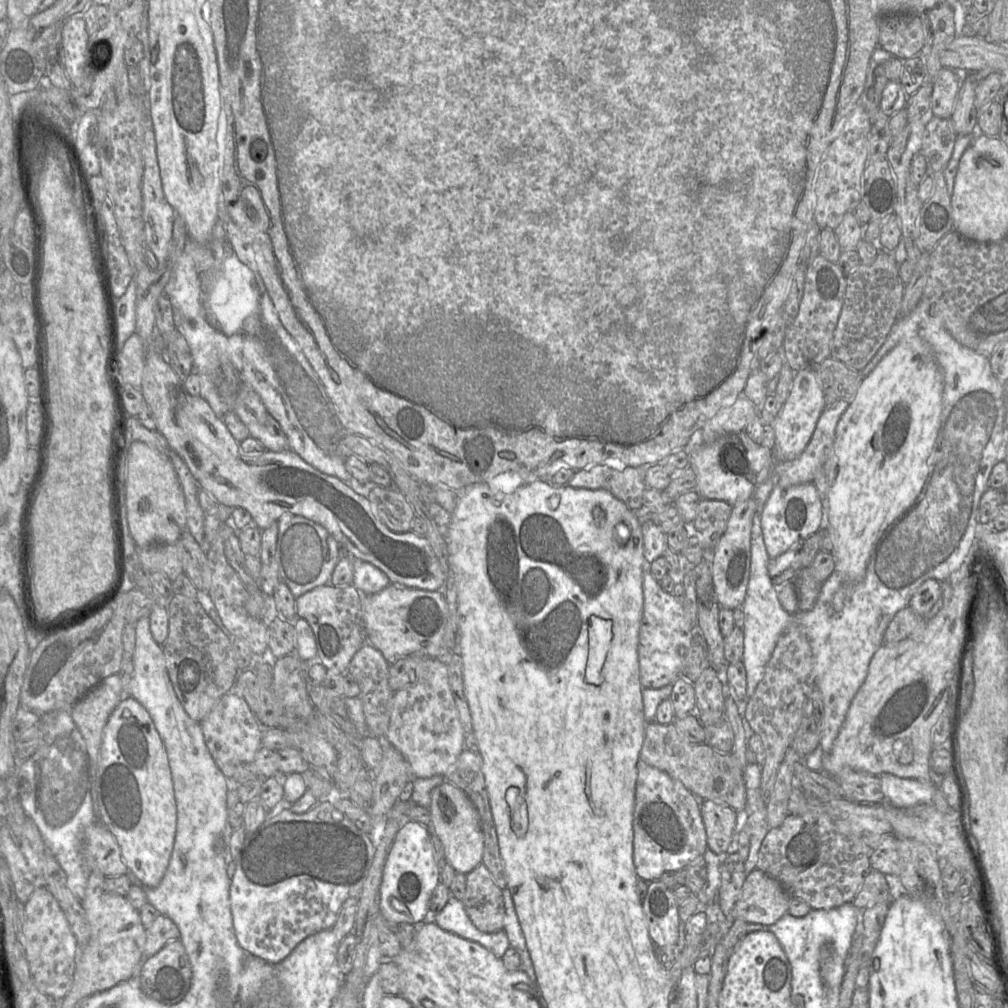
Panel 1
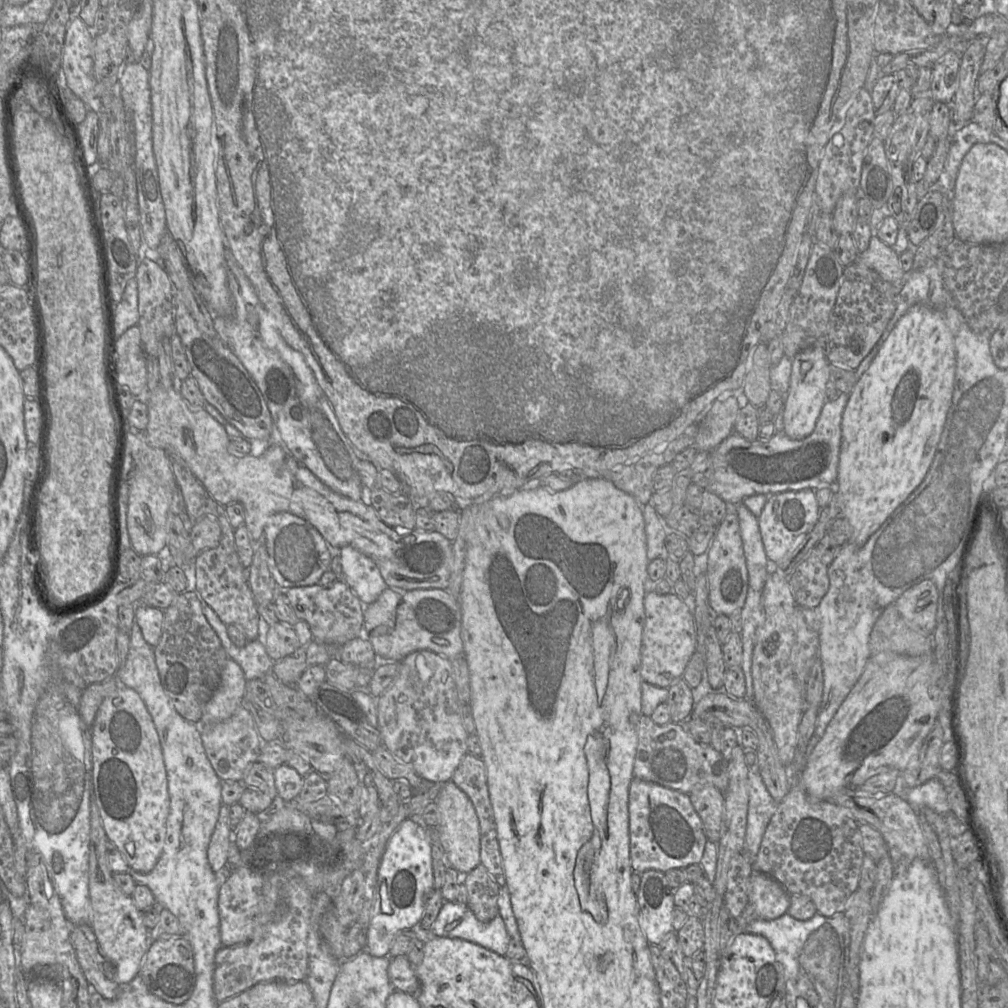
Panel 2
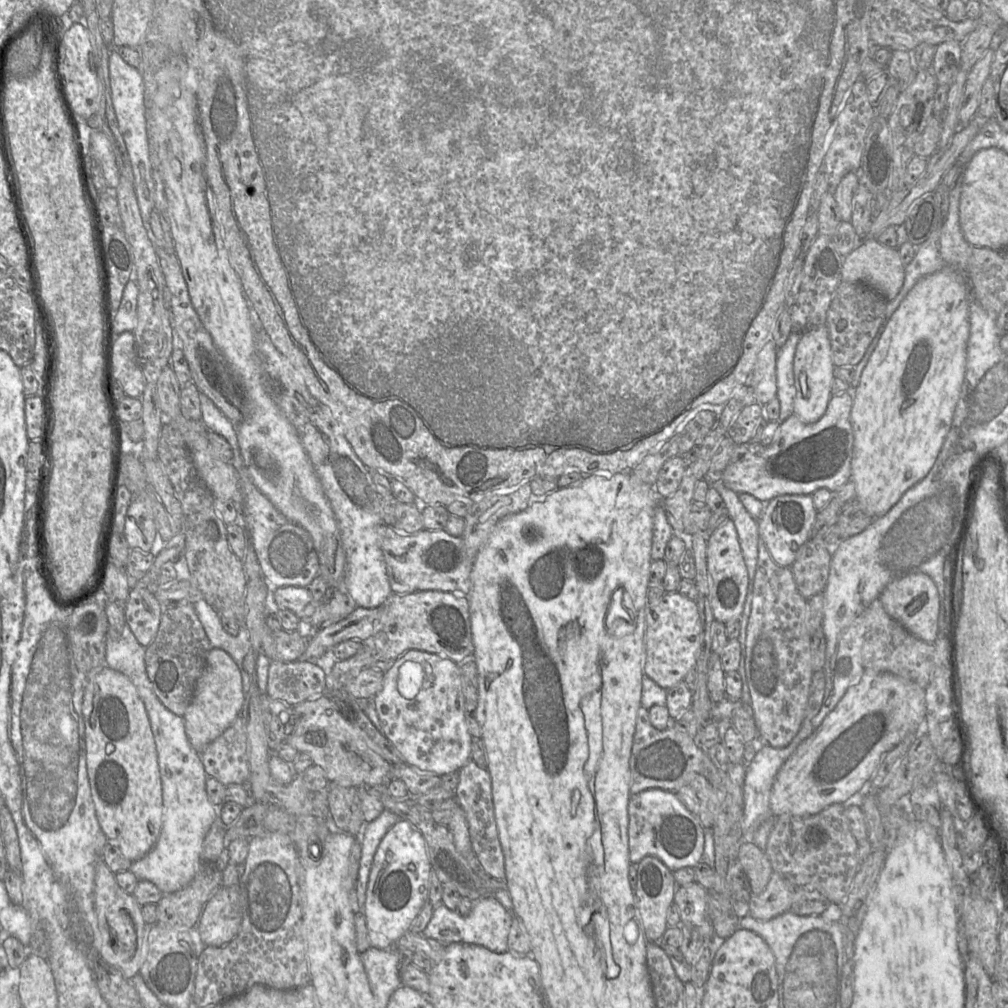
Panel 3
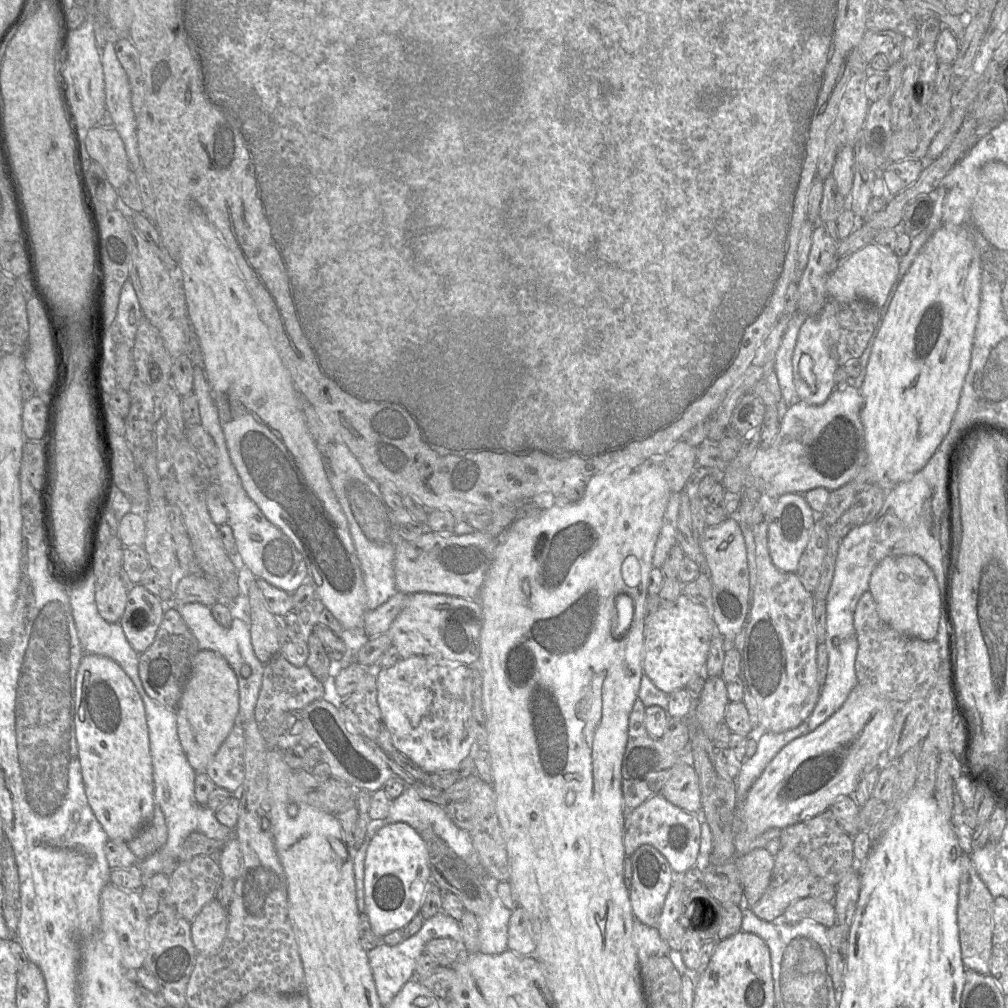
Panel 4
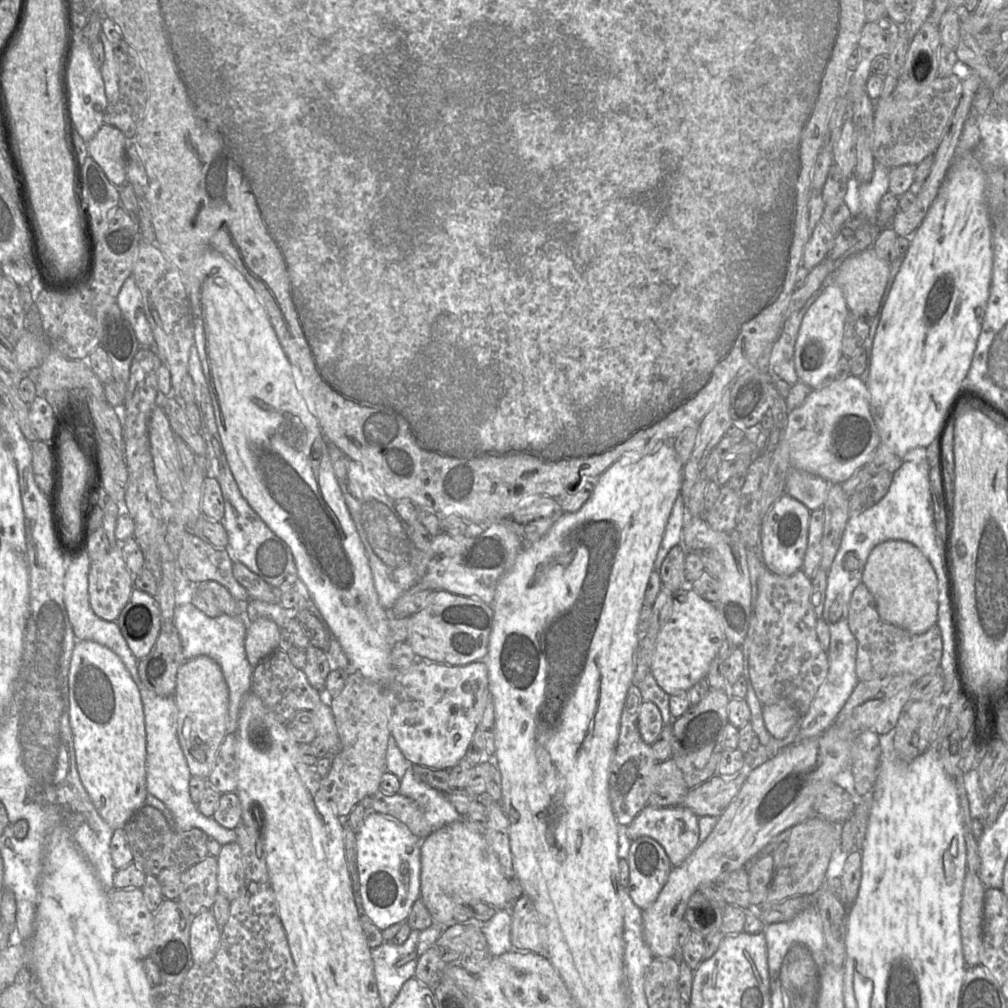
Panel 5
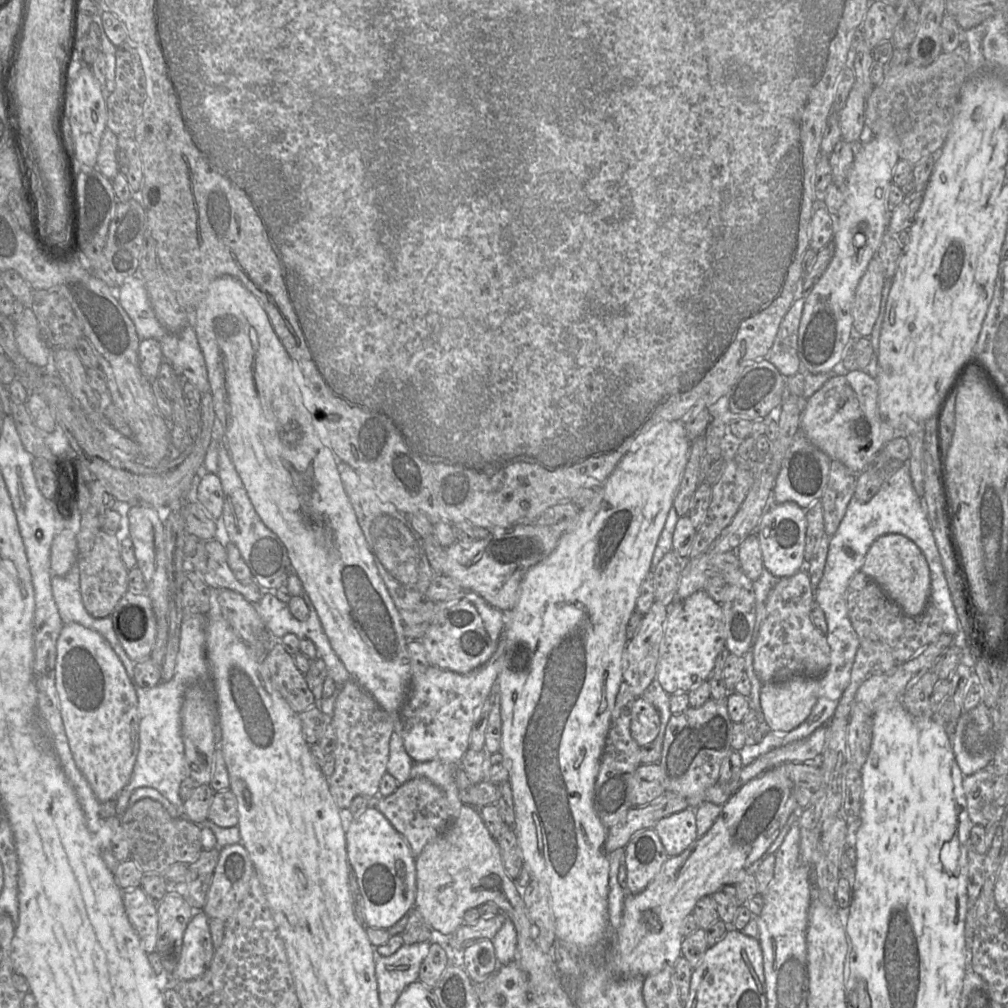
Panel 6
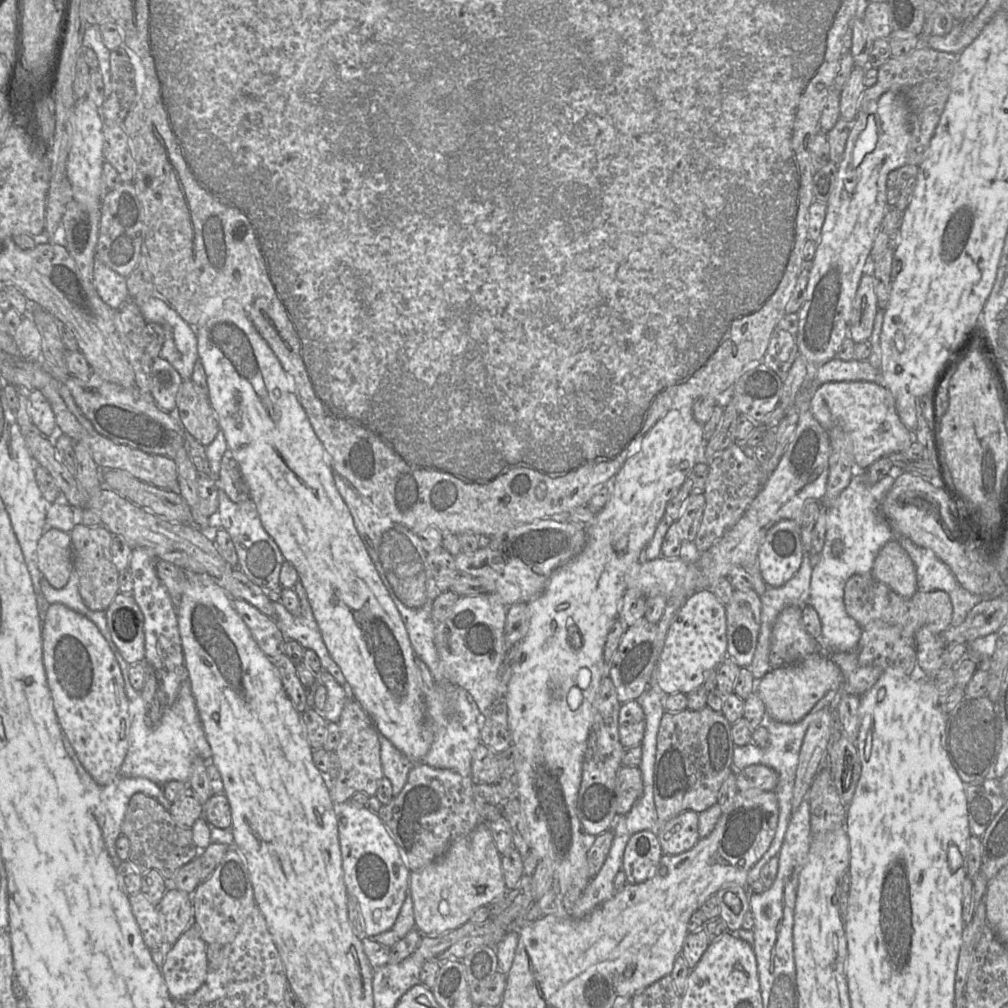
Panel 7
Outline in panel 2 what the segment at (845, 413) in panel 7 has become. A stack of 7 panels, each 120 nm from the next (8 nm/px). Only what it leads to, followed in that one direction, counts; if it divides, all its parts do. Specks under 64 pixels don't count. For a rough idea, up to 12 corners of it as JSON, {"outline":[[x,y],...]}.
{"outline":[[848,394],[813,432],[732,433],[706,489],[725,503],[835,486]]}

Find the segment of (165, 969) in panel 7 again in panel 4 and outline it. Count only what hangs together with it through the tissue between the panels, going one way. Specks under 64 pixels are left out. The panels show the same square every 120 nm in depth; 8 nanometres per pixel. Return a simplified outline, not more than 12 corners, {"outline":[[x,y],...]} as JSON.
{"outline":[[216,898],[191,922],[198,954],[217,954],[227,935],[228,908]]}

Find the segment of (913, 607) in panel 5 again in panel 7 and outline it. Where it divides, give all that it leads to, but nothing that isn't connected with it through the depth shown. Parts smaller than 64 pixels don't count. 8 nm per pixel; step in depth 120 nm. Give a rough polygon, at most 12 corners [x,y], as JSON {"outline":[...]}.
{"outline":[[897,540],[871,574],[904,598],[918,590],[915,565]]}

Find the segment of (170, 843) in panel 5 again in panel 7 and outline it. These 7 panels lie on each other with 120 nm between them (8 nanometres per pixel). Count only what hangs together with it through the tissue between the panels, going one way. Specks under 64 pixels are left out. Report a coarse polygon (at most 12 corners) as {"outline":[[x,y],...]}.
{"outline":[[134,794],[122,823],[129,861],[167,880],[199,855],[193,832]]}

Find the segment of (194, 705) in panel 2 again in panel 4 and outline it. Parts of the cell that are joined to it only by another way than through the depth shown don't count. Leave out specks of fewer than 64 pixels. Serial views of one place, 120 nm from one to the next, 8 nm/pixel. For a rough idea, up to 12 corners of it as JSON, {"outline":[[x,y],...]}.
{"outline":[[166,609],[139,656],[148,696],[176,708],[199,651],[178,610]]}

